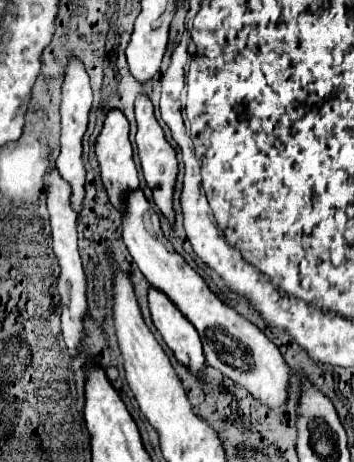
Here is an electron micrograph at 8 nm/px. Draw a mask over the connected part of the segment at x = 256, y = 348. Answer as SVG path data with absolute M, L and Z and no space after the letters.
M129 191L123 207L123 243L127 245L133 261L147 277L147 281L169 295L179 311L195 325L203 341L203 353L211 367L217 367L225 377L245 387L261 405L269 409L283 409L289 401L291 367L287 365L281 349L253 323L227 307L207 283L185 263L169 239L163 235L159 215L153 211L145 193Z

